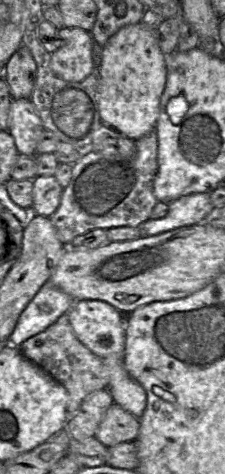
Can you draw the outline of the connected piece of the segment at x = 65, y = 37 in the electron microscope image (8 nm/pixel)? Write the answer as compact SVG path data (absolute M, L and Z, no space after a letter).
M63 27L58 35L62 46L51 53L50 67L55 75L68 82L81 82L94 70L92 48L94 40L89 32L77 27Z

